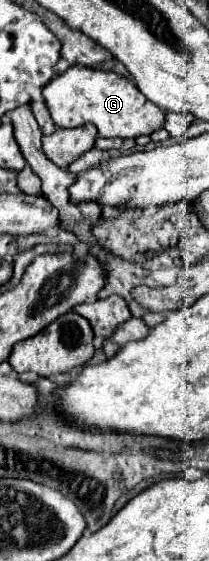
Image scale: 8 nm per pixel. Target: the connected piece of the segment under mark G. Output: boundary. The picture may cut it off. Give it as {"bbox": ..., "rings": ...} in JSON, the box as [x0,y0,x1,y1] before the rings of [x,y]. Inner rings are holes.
{"bbox":[44,65,166,137],"rings":[[[72,65],[66,73],[58,75],[44,87],[44,99],[50,115],[58,127],[80,127],[92,123],[98,127],[100,137],[140,137],[158,131],[164,125],[166,113],[148,101],[132,81],[114,73],[92,67]]]}

